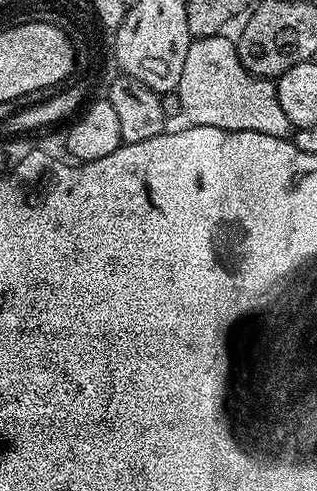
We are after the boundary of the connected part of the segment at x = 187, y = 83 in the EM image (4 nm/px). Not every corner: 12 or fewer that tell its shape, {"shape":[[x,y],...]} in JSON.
{"shape":[[227,35],[193,39],[176,93],[193,125],[291,133],[275,83]]}

